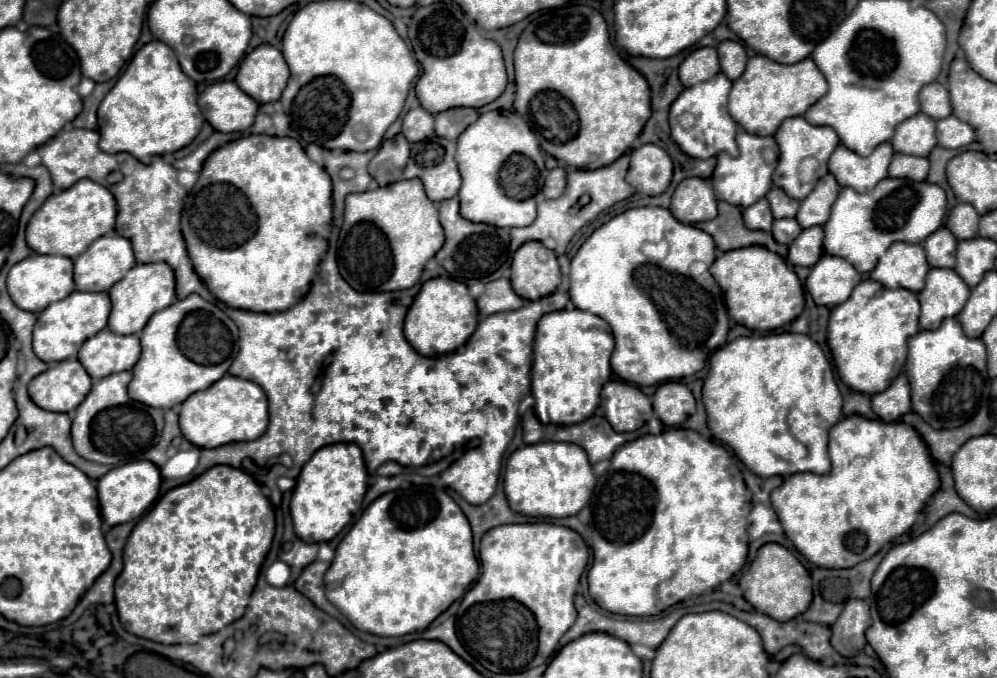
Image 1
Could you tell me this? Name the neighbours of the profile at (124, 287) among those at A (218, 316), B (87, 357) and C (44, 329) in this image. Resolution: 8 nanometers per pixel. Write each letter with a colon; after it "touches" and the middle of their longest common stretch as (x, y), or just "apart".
A: touches (154, 313)
B: touches (121, 334)
C: touches (110, 308)

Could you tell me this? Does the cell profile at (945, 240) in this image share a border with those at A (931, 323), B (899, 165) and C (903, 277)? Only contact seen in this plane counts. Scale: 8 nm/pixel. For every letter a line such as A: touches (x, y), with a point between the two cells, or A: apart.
A: touches (942, 267)
B: apart
C: touches (925, 255)

